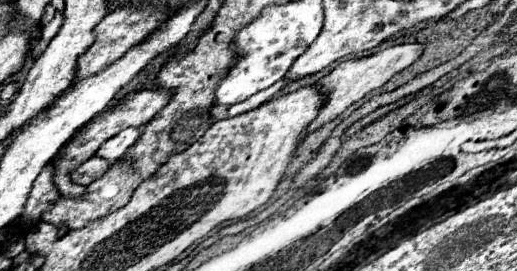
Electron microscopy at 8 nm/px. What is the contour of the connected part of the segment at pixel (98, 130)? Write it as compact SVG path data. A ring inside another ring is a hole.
M166 88L138 90L130 100L126 98L126 100L124 100L120 106L116 106L114 110L100 114L100 120L98 120L98 116L96 116L92 122L88 122L88 124L84 126L84 130L82 130L74 140L70 140L70 142L62 148L62 152L60 152L62 156L58 156L58 160L56 160L56 162L58 162L58 168L56 168L54 184L58 186L60 194L62 194L64 198L82 198L82 196L86 194L86 188L74 184L66 174L68 174L72 168L80 166L84 160L88 160L90 156L94 156L96 150L100 148L100 144L106 142L108 138L112 138L114 134L118 134L120 130L124 130L124 128L128 128L128 126L136 126L136 128L138 128L138 126L142 126L142 124L148 124L148 122L156 116L156 112L162 110L162 106L168 104L170 96L172 96L172 90L166 90Z

